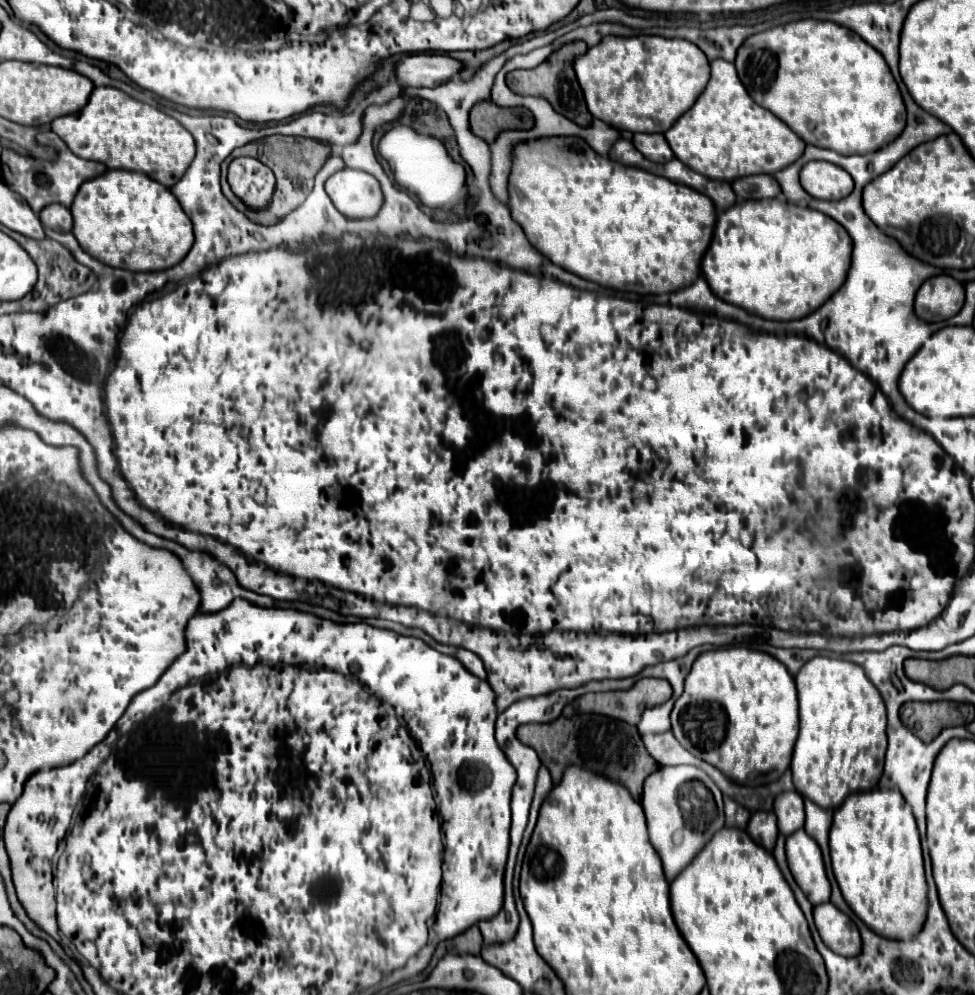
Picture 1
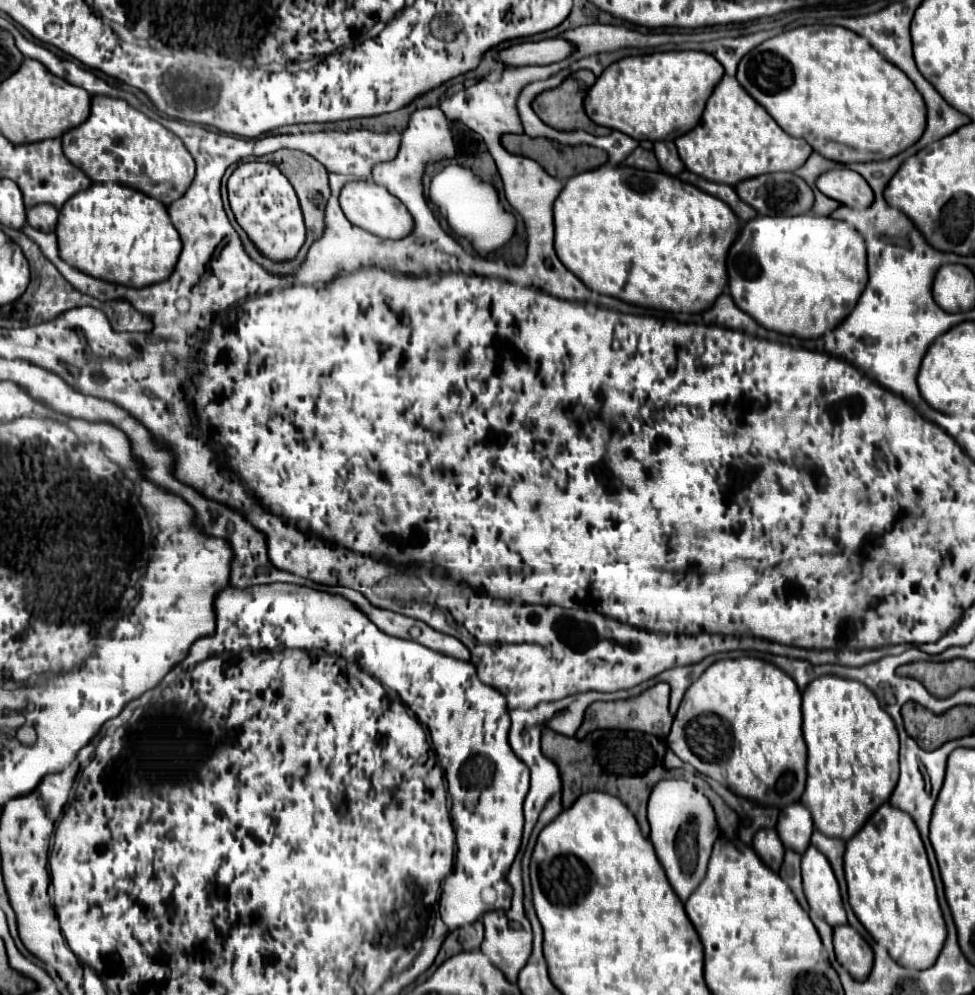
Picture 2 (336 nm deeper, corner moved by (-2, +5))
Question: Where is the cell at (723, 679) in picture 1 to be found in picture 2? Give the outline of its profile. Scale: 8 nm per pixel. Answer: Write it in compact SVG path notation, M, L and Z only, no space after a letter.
M738 657L738 659L722 659L712 663L686 691L680 709L674 717L672 723L672 731L666 737L668 747L682 759L688 761L694 769L698 769L700 773L718 779L718 783L730 787L730 791L734 791L736 795L742 795L750 801L756 801L760 805L772 805L772 807L784 807L786 803L794 803L794 799L800 799L802 791L804 791L804 783L806 783L806 745L804 745L804 737L802 737L802 693L796 687L796 683L790 679L790 675L786 675L780 667L776 667L774 663L756 659L756 657Z

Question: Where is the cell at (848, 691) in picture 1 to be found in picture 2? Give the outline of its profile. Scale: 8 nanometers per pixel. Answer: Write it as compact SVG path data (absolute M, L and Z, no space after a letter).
M822 675L814 679L802 693L802 731L808 747L808 777L802 803L812 813L814 827L828 835L848 841L866 819L888 801L898 781L898 733L892 717L880 709L874 693L858 683L838 675Z

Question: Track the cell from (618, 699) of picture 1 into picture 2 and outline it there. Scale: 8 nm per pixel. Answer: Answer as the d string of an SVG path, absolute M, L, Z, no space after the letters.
M656 683L654 687L646 689L638 697L610 701L610 703L592 703L586 709L584 727L586 729L636 729L636 731L646 731L660 739L666 739L670 733L670 725L672 725L672 715L668 711L668 699L670 699L670 685Z

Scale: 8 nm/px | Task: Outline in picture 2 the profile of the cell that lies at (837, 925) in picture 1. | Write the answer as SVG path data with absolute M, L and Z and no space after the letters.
M850 925L834 927L834 951L838 963L842 963L842 967L846 967L846 971L854 979L864 979L870 973L874 959L872 947L854 927Z

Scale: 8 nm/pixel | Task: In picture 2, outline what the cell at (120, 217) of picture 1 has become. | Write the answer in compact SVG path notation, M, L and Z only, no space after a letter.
M92 183L88 189L68 199L66 205L60 209L56 235L60 255L62 259L66 259L66 263L80 267L80 271L88 275L126 287L144 287L168 279L182 251L180 235L168 217L166 205L138 189L120 183Z

